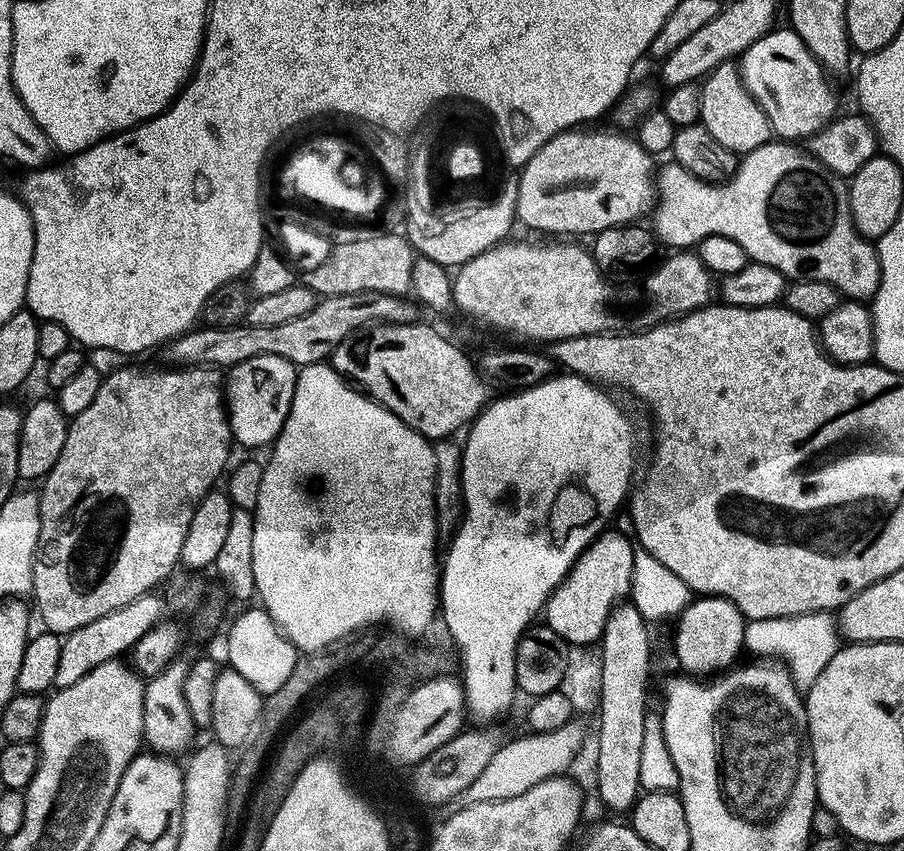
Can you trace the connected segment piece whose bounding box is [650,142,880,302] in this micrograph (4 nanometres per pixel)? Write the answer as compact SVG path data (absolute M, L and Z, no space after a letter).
M769 142L752 152L743 153L731 176L719 181L700 180L675 162L659 169L654 180L654 207L651 227L661 241L676 250L687 249L708 236L734 238L747 254L749 261L765 264L786 278L807 278L834 286L841 297L849 301L868 302L880 285L878 248L852 227L848 206L848 184L824 168L811 152L792 142Z

